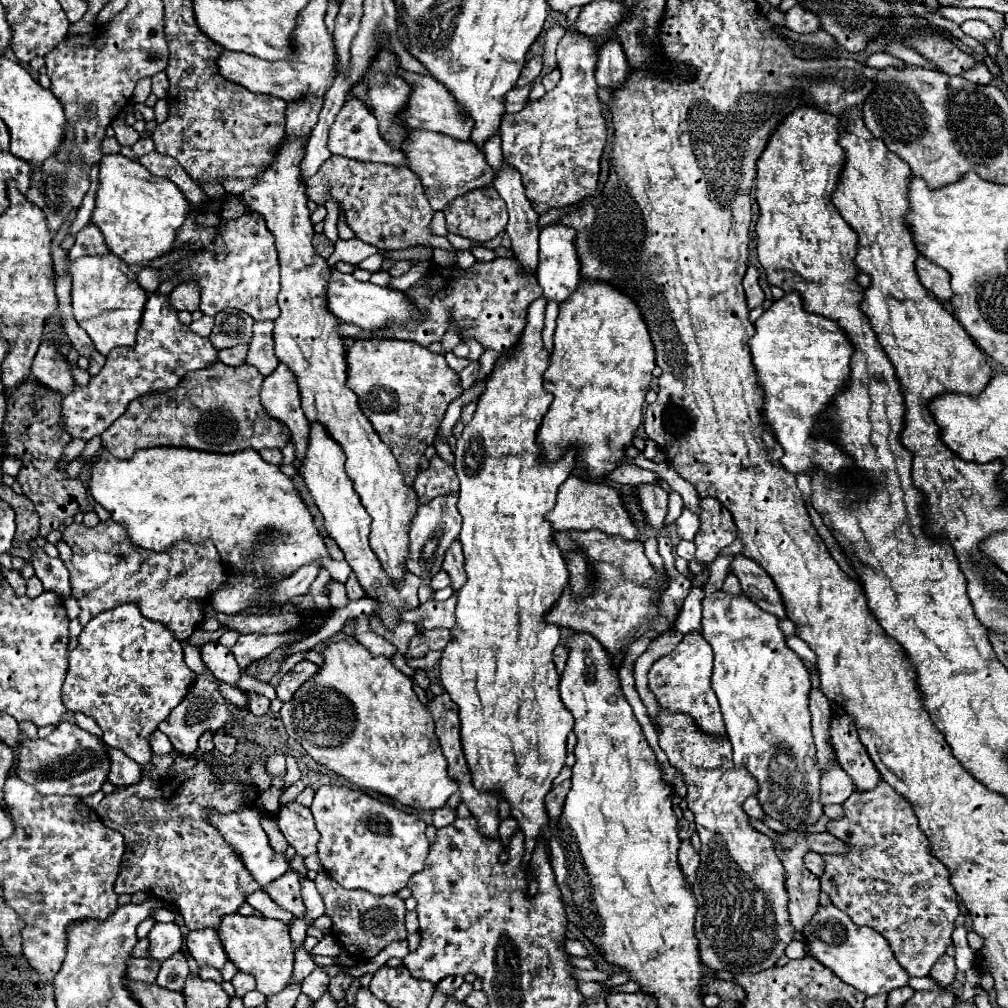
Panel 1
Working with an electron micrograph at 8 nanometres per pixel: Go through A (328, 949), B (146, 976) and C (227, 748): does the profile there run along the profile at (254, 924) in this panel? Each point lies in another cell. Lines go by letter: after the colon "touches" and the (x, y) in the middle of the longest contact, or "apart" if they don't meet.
A: apart
B: apart
C: apart

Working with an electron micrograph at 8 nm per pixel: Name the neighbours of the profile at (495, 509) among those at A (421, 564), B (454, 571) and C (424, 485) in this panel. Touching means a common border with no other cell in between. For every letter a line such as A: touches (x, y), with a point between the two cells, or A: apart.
A: touches (460, 513)
B: touches (463, 564)
C: touches (457, 477)

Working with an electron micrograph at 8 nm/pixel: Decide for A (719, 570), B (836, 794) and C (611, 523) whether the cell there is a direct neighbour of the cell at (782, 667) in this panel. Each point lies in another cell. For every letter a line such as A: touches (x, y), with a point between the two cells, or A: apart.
A: touches (713, 592)
B: touches (819, 792)
C: apart

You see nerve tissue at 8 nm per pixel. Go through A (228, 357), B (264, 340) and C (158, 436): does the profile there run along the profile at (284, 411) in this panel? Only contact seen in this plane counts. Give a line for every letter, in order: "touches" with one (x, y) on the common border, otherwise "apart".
A: apart
B: touches (272, 370)
C: touches (269, 412)

